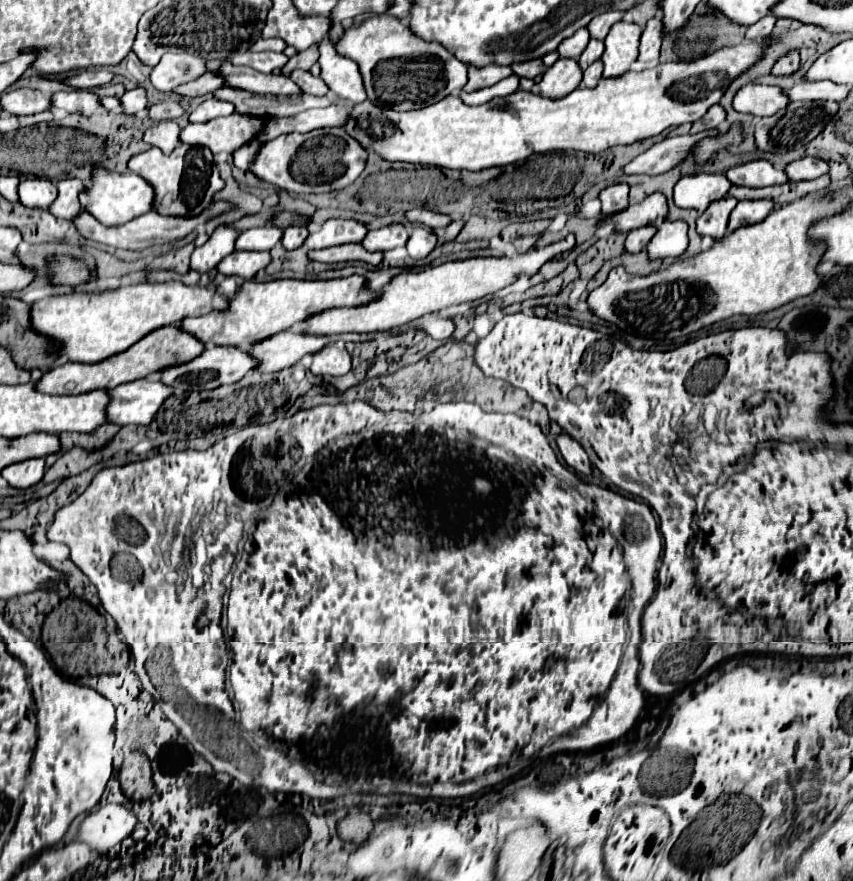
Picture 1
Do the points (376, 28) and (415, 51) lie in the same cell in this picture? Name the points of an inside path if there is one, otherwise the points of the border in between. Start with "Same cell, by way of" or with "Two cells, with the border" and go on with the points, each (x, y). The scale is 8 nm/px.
Same cell, by way of (391, 44)

